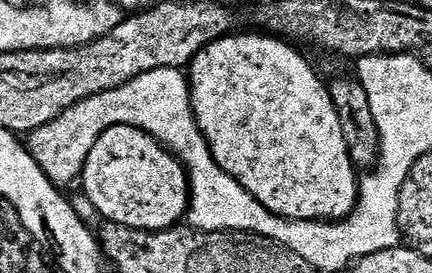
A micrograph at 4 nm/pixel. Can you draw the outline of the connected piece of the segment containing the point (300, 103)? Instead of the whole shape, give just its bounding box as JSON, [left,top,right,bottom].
[190,33,360,221]

